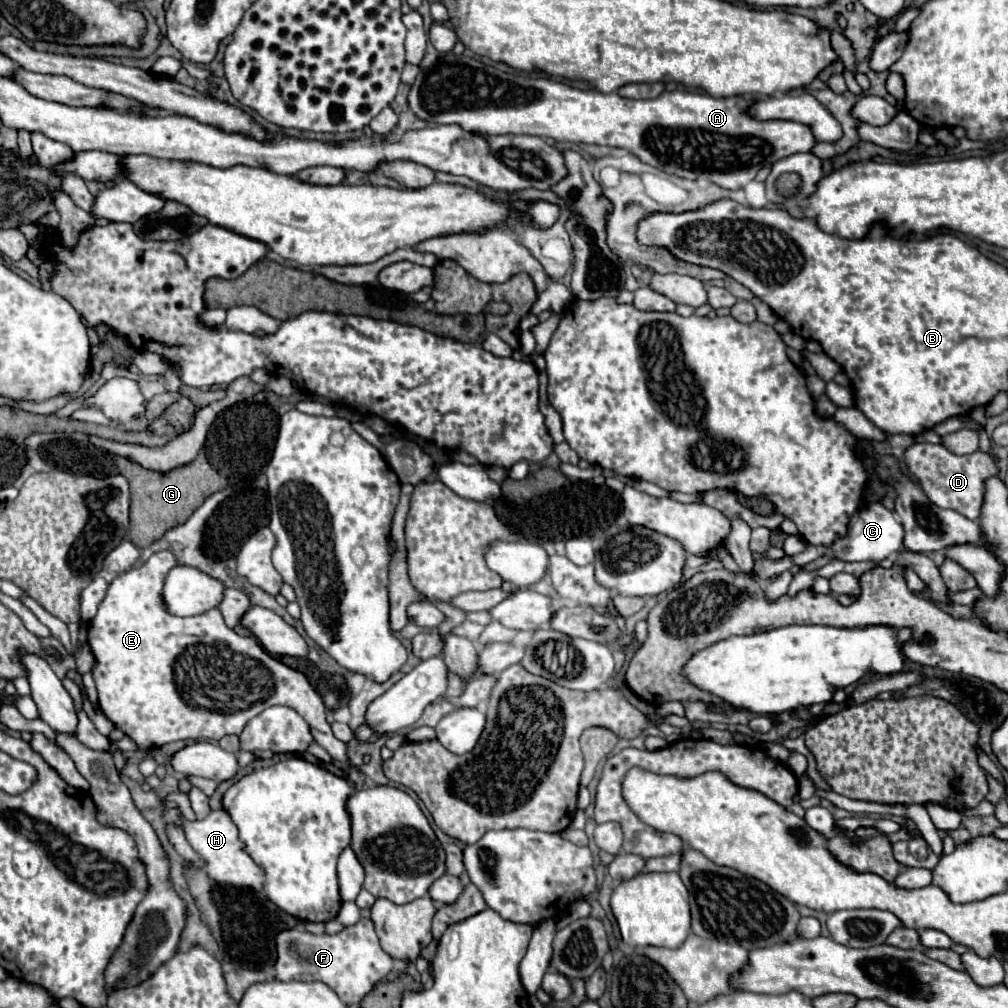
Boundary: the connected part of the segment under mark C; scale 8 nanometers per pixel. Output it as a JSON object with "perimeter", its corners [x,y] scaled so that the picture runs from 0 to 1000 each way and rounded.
{"perimeter":[[[865,498],[855,502],[841,518],[841,528],[835,534],[829,534],[825,540],[827,554],[835,558],[851,558],[851,556],[865,556],[873,558],[885,550],[891,550],[897,544],[897,524],[889,516],[889,512],[875,502],[873,498]]]}

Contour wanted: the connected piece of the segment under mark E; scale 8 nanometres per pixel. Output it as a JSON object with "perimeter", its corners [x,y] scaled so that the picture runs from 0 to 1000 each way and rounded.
{"perimeter":[[[163,546],[149,552],[141,562],[119,569],[109,577],[101,599],[97,601],[97,609],[89,615],[87,639],[95,653],[91,671],[97,685],[97,698],[103,710],[111,714],[113,720],[119,722],[137,740],[137,744],[145,746],[173,734],[218,734],[226,728],[238,728],[246,714],[264,702],[286,700],[304,714],[312,734],[331,754],[339,758],[345,756],[343,738],[331,732],[327,718],[323,716],[321,696],[300,667],[294,667],[270,653],[254,637],[254,633],[236,631],[222,619],[216,603],[190,613],[169,611],[163,605],[163,597],[159,597],[159,585],[163,581],[163,569],[167,569],[171,562],[175,562],[175,554]]]}

